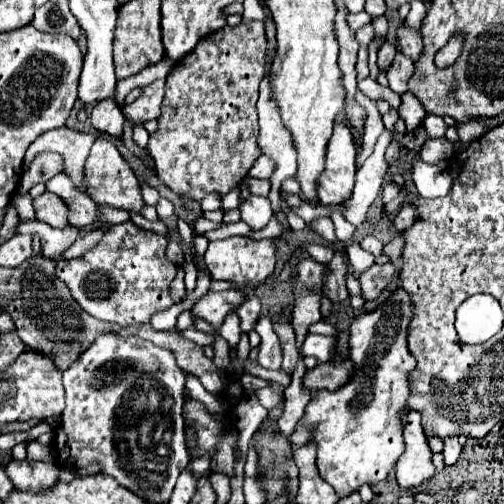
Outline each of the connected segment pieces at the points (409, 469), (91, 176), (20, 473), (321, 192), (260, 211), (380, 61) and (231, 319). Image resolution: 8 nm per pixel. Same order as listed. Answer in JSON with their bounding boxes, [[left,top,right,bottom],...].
[[395,411,435,489],[83,137,143,211],[7,461,59,491],[317,121,355,205],[239,195,273,231],[377,41,395,71],[219,313,241,351]]

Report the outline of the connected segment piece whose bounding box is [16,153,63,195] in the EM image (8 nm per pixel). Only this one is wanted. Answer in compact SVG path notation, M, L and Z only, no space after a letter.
M41 153L31 163L29 171L25 171L21 175L16 193L26 195L31 185L47 183L51 177L55 177L61 171L63 171L63 155L59 155L59 153Z

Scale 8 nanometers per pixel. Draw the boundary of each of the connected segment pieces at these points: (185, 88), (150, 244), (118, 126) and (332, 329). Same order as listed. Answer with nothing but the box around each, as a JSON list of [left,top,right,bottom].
[[147,21,267,201],[55,221,177,325],[91,99,123,137],[309,320,339,337]]

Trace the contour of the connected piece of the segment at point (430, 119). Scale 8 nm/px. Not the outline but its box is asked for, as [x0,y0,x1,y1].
[423,115,447,139]

